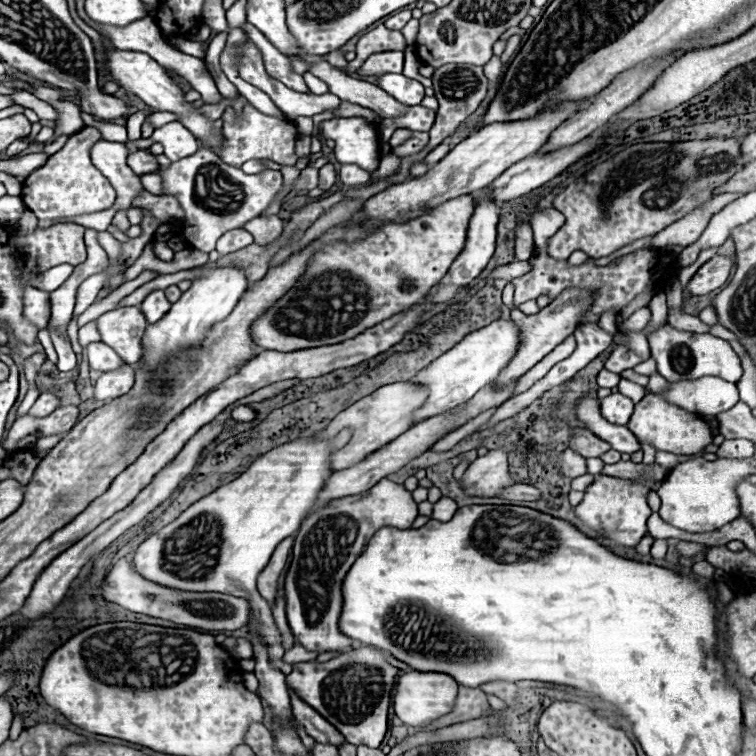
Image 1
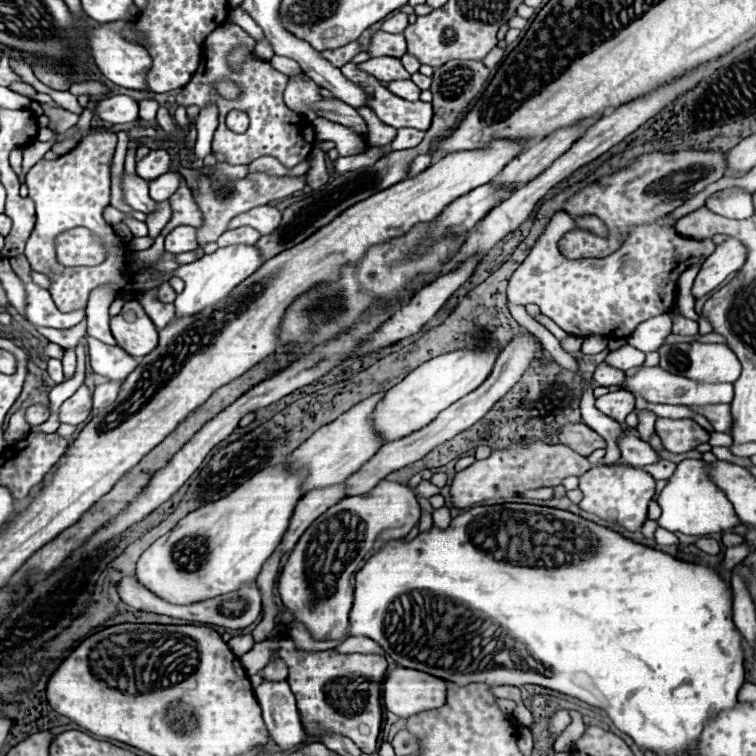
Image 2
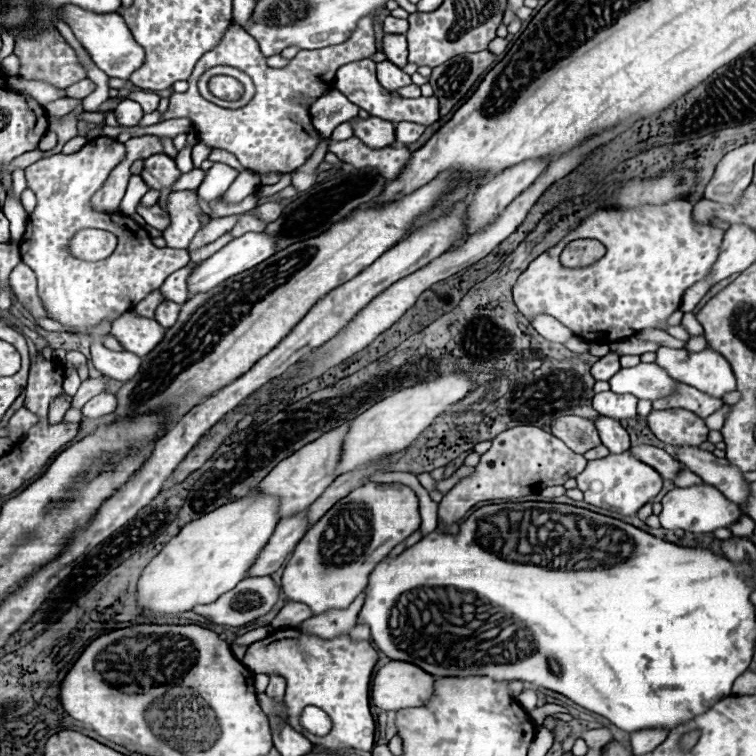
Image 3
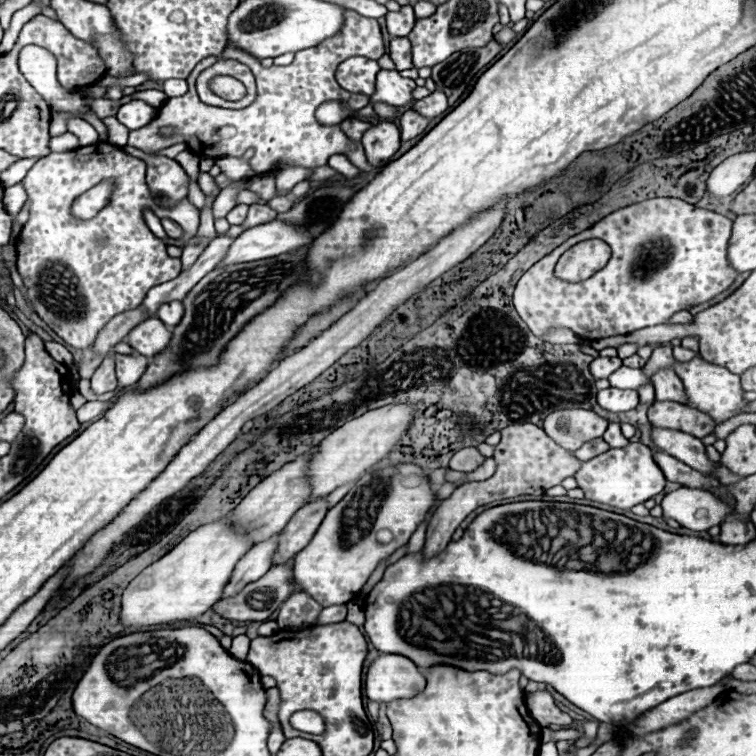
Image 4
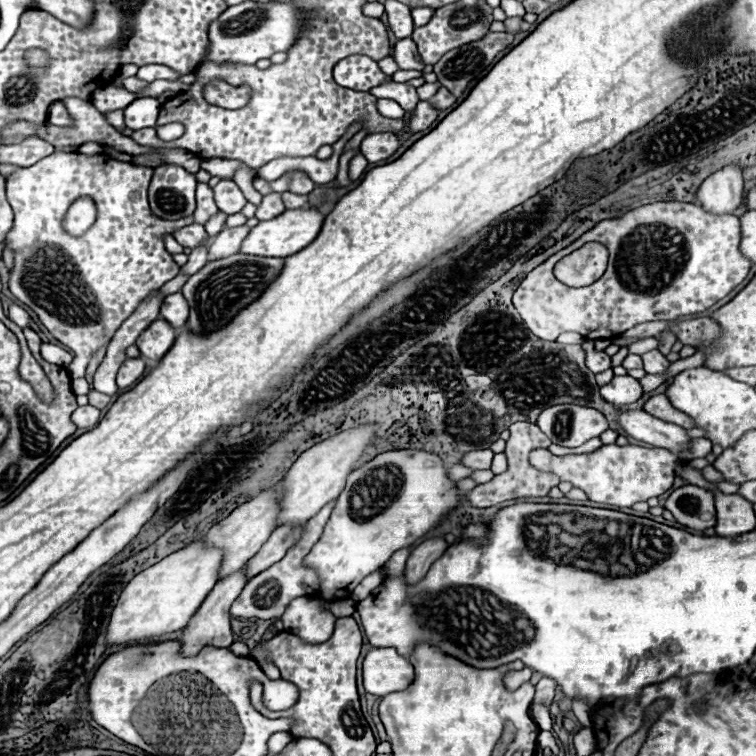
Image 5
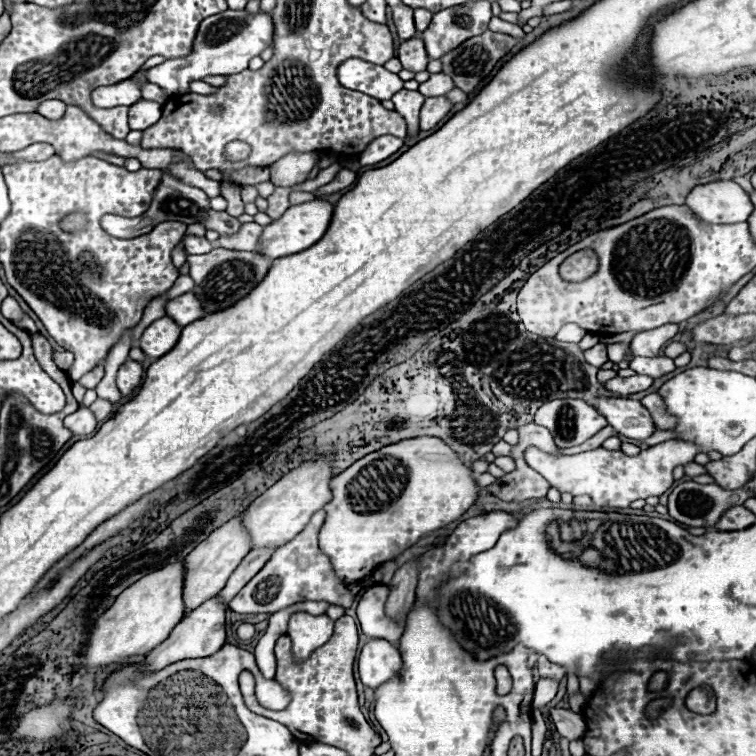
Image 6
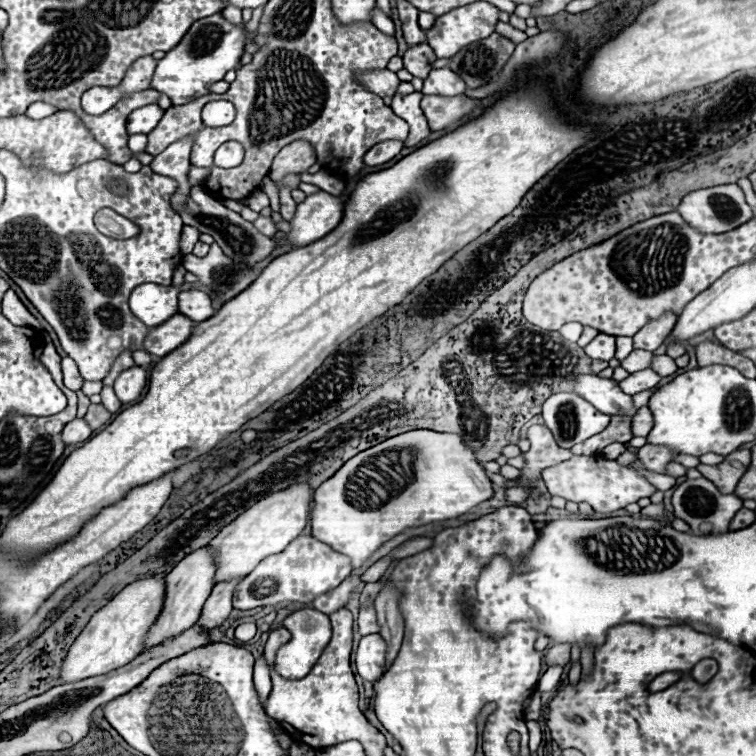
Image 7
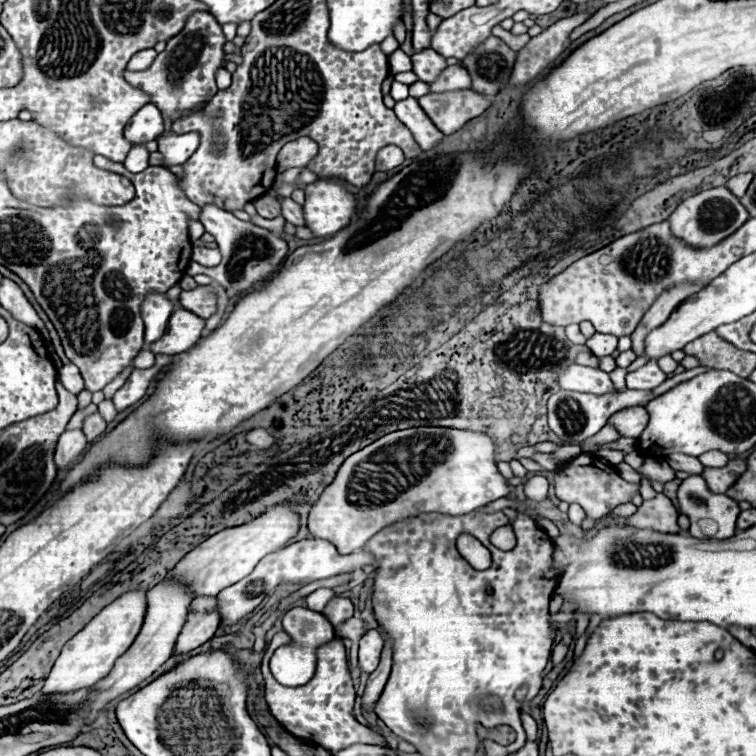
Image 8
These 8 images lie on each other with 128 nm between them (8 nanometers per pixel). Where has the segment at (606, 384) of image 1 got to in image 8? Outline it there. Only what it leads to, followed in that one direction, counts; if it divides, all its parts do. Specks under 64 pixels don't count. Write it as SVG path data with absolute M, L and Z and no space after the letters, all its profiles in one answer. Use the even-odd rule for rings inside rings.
M594 334L588 342L586 342L586 346L590 348L590 352L594 354L594 356L610 356L610 354L614 354L616 352L616 346L618 346L618 338L614 338L612 334Z

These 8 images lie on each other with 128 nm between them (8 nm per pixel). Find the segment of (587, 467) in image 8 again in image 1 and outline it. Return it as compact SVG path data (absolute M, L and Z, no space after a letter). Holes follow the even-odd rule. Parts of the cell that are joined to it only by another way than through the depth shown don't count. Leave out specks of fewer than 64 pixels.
M598 474L594 484L586 488L584 500L574 508L574 512L588 528L600 532L600 536L606 538L610 544L632 548L646 536L646 520L652 514L646 502L648 492L650 490L646 486L638 486L632 480Z

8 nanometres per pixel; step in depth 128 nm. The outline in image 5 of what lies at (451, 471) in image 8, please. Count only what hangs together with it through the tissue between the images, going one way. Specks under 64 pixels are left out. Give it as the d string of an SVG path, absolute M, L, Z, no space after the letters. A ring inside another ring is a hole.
M390 450L378 454L374 460L354 470L354 474L350 474L346 482L346 488L336 500L336 506L328 524L324 526L320 540L304 558L304 566L318 572L320 596L328 602L348 598L356 584L360 584L374 570L382 568L396 550L414 544L422 534L436 528L442 518L446 518L456 506L460 506L460 498L462 496L456 490L456 482L446 476L442 460L436 454L424 450Z

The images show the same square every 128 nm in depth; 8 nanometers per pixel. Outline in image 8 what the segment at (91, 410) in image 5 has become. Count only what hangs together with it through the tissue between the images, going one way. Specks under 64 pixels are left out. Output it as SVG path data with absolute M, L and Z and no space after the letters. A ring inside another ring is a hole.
M80 428L62 432L62 436L60 436L60 440L58 440L56 456L54 456L56 466L58 466L60 470L68 470L68 468L80 458L80 454L82 454L84 448L86 448L86 444L88 444L88 442L86 442L86 436L84 436L84 432L82 432Z

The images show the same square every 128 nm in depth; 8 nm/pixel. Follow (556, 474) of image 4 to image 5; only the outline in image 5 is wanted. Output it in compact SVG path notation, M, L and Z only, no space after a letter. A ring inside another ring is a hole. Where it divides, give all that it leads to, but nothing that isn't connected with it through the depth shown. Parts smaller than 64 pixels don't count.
M516 422L508 430L510 430L510 438L506 440L506 450L504 450L504 454L508 458L508 468L506 468L506 472L494 476L490 482L478 484L478 486L474 486L472 490L468 490L464 494L466 502L470 506L474 506L474 508L488 508L488 506L494 506L498 502L512 500L512 498L548 496L550 488L560 484L558 476L546 474L546 472L538 472L538 470L534 470L530 466L530 452L536 450L536 448L548 448L550 446L550 440L546 438L546 434L536 424L530 424L530 422ZM440 534L440 536L432 538L432 540L426 540L420 546L416 546L412 550L408 562L406 562L406 572L404 572L406 580L410 584L422 580L426 576L426 572L430 570L430 566L446 552L446 548L448 548L448 544L444 540L444 534Z

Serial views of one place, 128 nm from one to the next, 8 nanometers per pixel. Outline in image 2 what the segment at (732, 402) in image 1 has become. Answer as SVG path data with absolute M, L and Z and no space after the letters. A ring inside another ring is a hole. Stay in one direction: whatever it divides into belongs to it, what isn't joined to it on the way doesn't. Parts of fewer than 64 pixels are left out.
M640 368L636 376L626 378L622 386L608 387L610 392L628 390L634 394L644 396L648 402L656 404L676 404L676 406L710 406L710 404L730 404L734 400L734 386L732 384L710 384L710 382L690 382L690 378L678 378L666 370L654 368Z

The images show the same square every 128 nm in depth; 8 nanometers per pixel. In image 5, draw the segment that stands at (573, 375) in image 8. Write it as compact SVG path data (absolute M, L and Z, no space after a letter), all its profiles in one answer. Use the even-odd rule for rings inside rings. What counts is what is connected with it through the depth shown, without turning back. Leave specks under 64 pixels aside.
M632 410L632 412L622 412L618 418L618 424L622 426L624 434L648 442L656 448L666 448L670 452L686 452L690 448L692 438L688 436L686 430L682 430L682 426L674 426L674 424L666 424L650 414L646 414L644 410Z

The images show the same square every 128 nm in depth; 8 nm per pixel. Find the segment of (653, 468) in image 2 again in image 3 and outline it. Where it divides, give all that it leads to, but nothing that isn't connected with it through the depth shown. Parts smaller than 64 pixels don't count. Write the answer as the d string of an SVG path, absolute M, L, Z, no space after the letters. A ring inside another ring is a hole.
M682 468L680 473L673 480L673 483L677 487L687 488L693 485L704 484L702 479L687 468Z

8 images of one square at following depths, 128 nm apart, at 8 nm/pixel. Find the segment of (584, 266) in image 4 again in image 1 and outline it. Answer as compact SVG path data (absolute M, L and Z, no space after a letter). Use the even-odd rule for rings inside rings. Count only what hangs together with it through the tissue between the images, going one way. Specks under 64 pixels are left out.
M708 138L708 140L688 140L688 142L642 142L624 148L606 162L594 166L576 182L568 184L556 198L554 208L566 216L566 224L558 234L554 234L546 246L546 252L554 260L568 260L576 250L586 252L590 258L604 258L616 250L658 234L666 226L684 218L692 210L706 204L712 196L712 190L726 184L742 166L748 162L740 152L740 140L734 138Z

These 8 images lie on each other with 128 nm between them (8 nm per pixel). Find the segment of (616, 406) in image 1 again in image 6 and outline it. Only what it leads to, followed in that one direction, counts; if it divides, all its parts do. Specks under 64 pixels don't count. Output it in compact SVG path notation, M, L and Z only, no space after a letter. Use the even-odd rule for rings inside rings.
M616 376L608 382L604 382L604 388L616 396L630 396L630 394L636 394L636 392L642 392L646 388L652 386L652 378L650 376L630 376L630 378L622 378L622 376Z

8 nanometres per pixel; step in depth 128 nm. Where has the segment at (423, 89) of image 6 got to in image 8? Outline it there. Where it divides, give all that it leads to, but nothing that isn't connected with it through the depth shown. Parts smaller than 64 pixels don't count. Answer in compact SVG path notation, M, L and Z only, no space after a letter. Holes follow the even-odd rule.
M460 64L448 66L440 74L440 78L430 84L430 92L454 92L454 90L468 90L468 88L470 88L470 76Z

